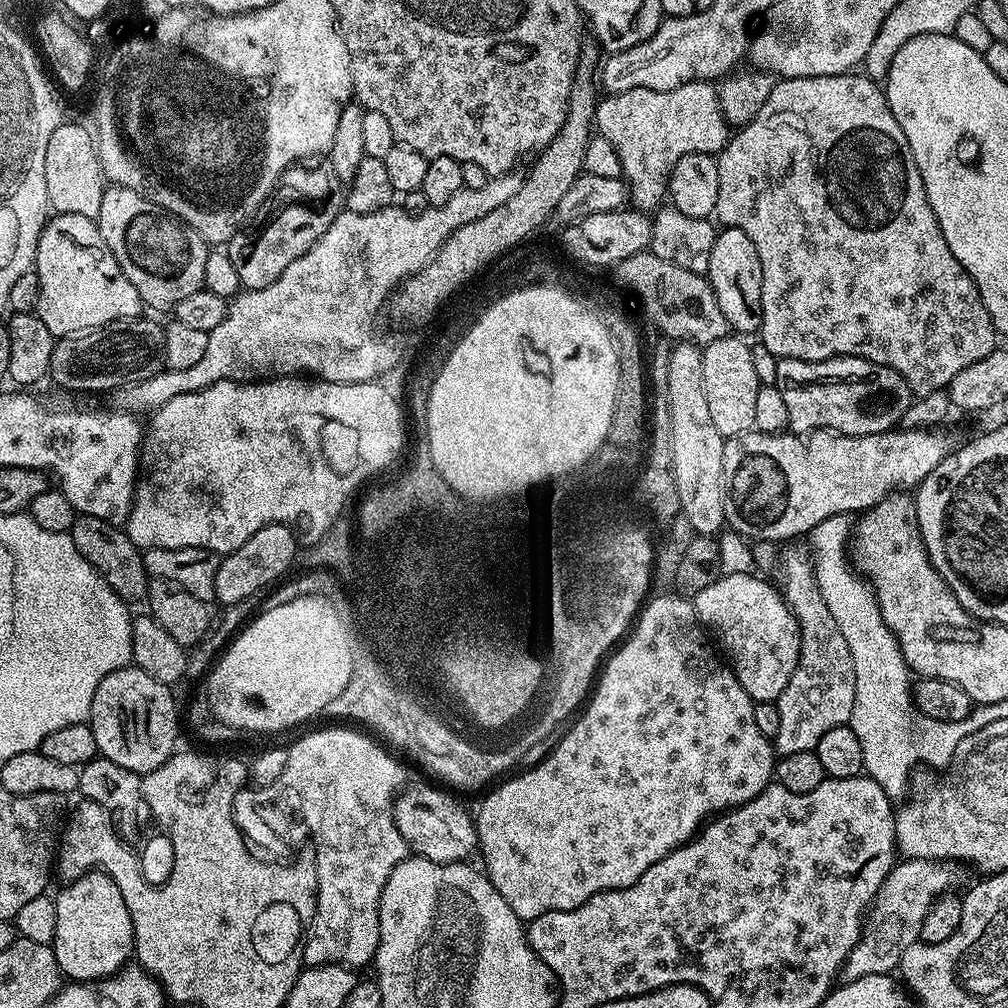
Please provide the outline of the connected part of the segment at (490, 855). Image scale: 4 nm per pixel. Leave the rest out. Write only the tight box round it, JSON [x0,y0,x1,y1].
[475,594,774,922]

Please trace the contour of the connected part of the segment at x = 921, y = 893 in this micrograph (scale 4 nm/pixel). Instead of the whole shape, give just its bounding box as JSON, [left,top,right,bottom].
[843,859,956,981]

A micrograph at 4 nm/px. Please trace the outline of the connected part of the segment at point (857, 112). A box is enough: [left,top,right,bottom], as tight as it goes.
[714,71,998,398]

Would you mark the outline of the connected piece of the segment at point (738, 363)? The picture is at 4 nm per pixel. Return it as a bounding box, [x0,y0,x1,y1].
[702,334,762,438]

